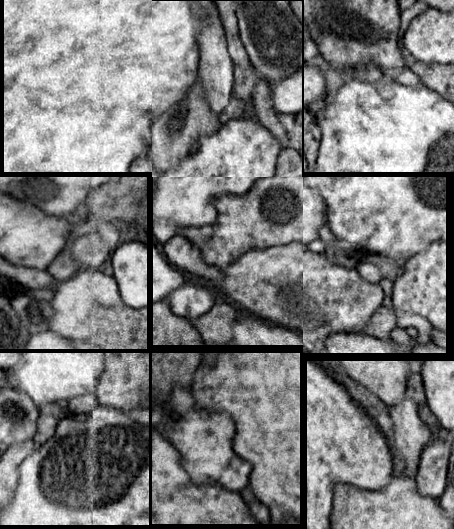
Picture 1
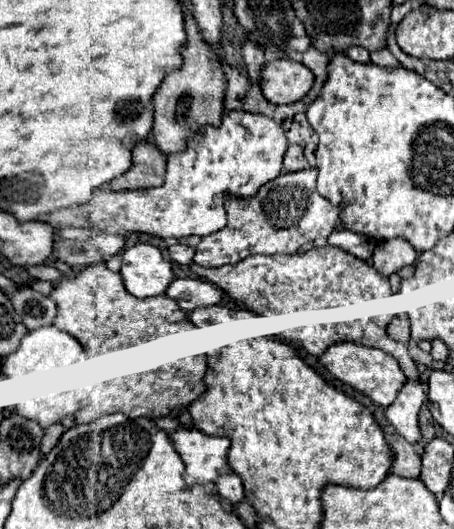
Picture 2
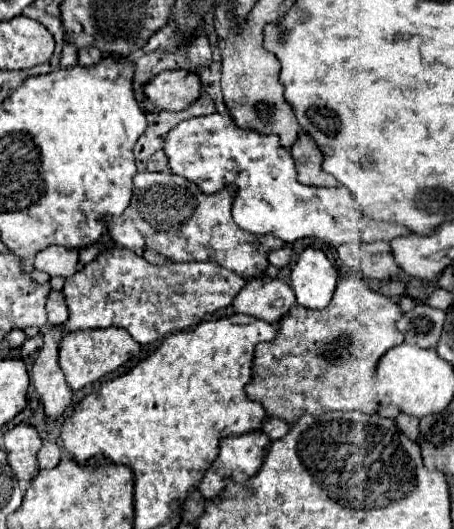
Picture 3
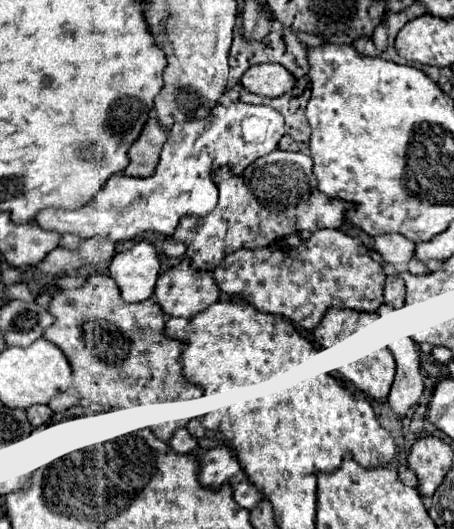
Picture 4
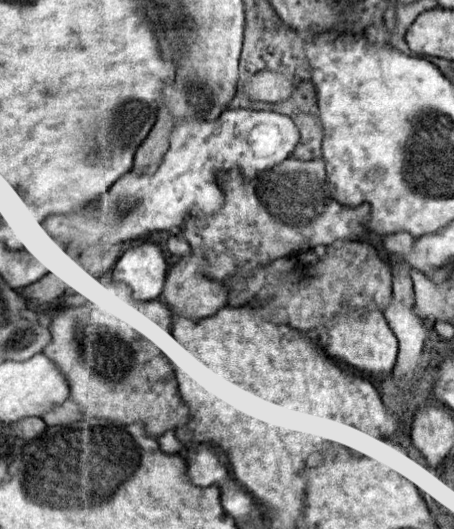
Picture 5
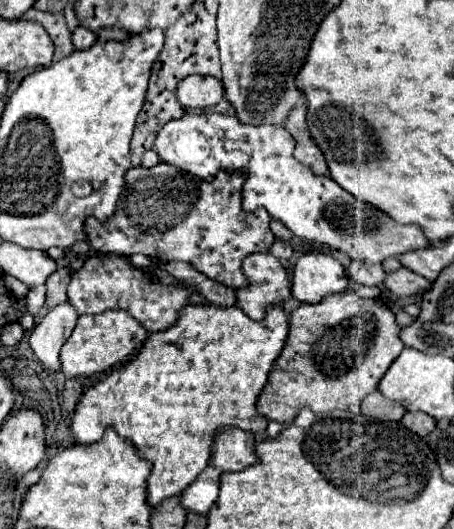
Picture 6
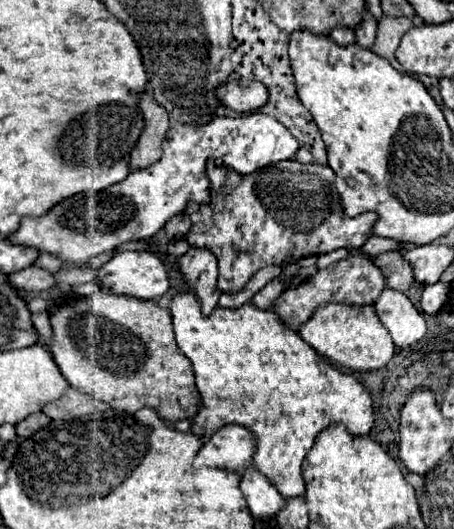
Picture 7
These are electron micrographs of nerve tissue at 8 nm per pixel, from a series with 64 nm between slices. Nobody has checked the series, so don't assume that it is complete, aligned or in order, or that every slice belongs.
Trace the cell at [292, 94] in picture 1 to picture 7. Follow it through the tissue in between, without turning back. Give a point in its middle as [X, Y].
[242, 96]

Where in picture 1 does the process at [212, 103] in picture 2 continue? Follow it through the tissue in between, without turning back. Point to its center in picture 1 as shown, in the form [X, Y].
[177, 134]

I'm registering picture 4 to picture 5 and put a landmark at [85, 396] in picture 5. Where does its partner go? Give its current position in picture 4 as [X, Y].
[88, 383]

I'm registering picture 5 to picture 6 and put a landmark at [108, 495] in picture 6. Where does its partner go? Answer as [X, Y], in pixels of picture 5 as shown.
[337, 499]

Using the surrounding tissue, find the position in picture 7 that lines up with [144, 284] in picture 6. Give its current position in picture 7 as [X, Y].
[304, 286]

